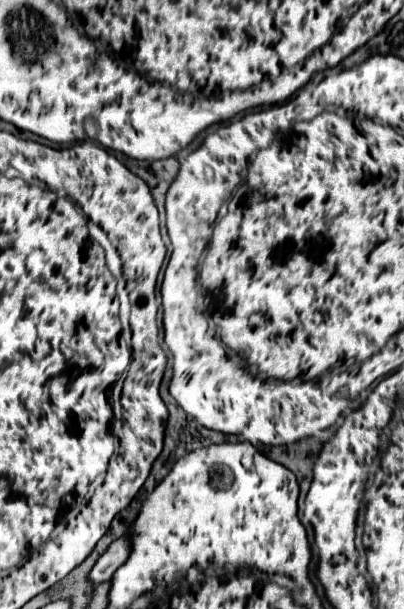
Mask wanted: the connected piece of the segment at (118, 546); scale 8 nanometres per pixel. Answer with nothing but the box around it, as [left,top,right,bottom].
[88,538,130,584]

